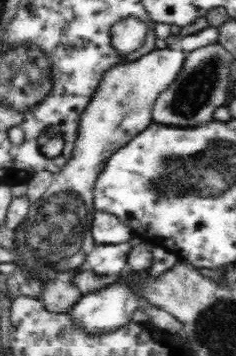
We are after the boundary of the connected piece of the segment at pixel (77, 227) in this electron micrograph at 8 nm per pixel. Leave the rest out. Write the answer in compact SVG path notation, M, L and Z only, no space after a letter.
M175 46L165 47L164 49L155 49L149 54L137 59L135 62L123 62L123 64L113 66L101 80L101 86L97 90L93 100L89 102L89 107L81 116L80 136L77 138L76 148L73 150L73 156L68 164L63 166L61 172L54 174L49 188L44 192L35 204L30 205L27 218L20 225L18 231L16 254L19 260L16 265L22 268L24 272L32 272L34 281L41 284L43 276L47 274L49 269L61 270L65 268L65 264L61 264L61 260L81 252L81 262L83 262L83 254L87 254L91 250L91 246L95 246L91 234L91 224L93 224L93 216L96 210L93 208L93 187L97 180L97 175L102 169L104 162L118 148L121 148L134 134L143 130L151 118L151 109L161 92L164 92L177 76L184 69L185 58L187 53Z

